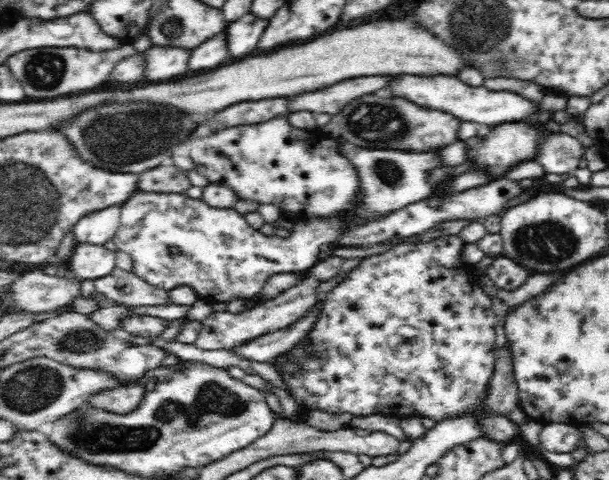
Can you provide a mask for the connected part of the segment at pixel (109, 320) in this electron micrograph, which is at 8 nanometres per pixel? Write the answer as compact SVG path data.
M95 292L92 298L99 303L99 309L93 311L88 316L101 330L117 331L117 329L121 328L121 319L135 316L135 313L131 312L133 306L114 302L99 292Z

